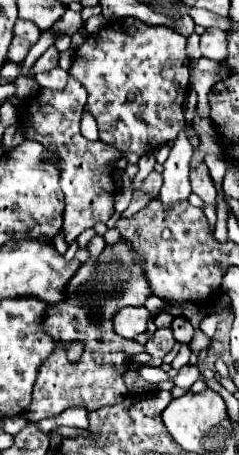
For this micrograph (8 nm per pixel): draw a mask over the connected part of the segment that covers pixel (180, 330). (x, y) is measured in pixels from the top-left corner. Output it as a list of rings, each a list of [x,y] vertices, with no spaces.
[[[176,318],[172,322],[172,332],[174,332],[174,340],[180,342],[180,344],[190,344],[192,338],[194,338],[194,328],[184,318]]]

